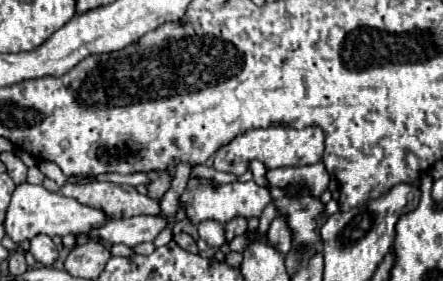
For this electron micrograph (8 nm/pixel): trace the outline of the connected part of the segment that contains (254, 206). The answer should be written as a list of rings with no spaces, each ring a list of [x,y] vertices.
[[[189,179],[185,193],[179,199],[185,207],[187,207],[187,217],[193,223],[201,223],[205,219],[215,219],[221,223],[227,223],[233,217],[259,217],[261,211],[271,203],[271,189],[265,185],[257,185],[255,181],[247,181],[247,183],[229,183],[229,185],[217,185],[213,187],[209,181],[205,179]]]

